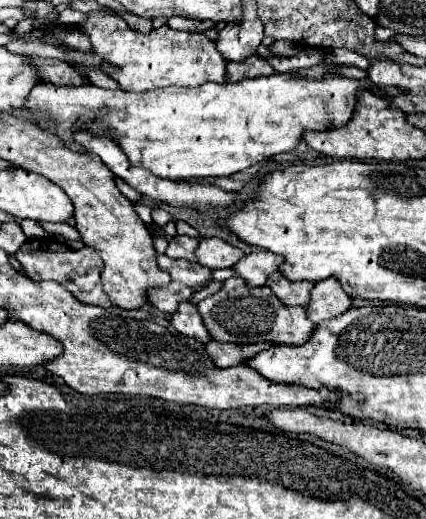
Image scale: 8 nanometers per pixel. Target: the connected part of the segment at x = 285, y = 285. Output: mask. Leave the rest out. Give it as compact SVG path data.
M278 274L270 282L270 288L274 290L274 294L284 304L288 304L288 306L306 306L310 302L310 292L312 292L314 284L310 284L310 282L292 282L286 276Z

